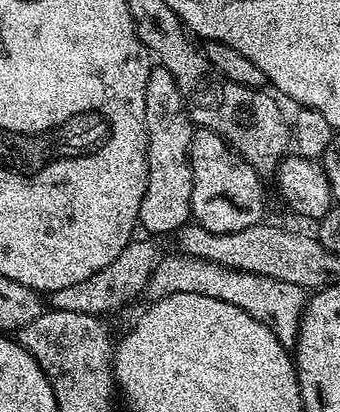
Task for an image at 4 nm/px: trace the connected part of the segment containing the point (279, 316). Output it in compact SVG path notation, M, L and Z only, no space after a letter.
M173 252L170 258L162 257L154 266L153 275L149 277L147 294L150 294L150 299L156 300L179 292L195 292L199 296L211 296L215 300L235 304L235 308L243 308L243 312L255 316L259 324L271 328L279 344L283 344L286 348L293 348L297 345L301 313L305 311L307 301L307 291L301 286L287 284L283 280L275 280L251 272L232 270L214 262Z

